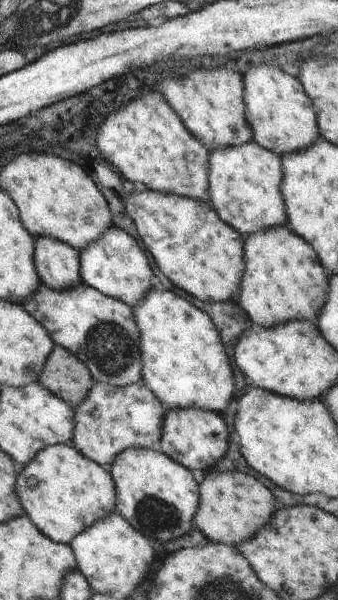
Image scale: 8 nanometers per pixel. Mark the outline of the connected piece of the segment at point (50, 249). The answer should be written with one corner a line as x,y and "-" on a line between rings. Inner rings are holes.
50,236
34,239
34,263
42,283
54,290
65,290
82,282
80,251

